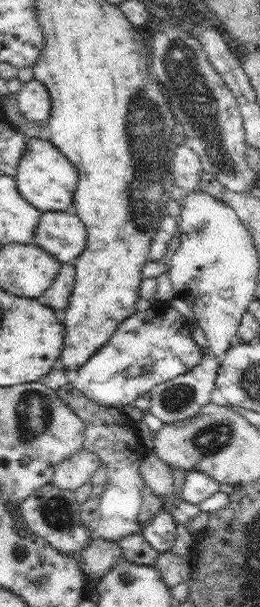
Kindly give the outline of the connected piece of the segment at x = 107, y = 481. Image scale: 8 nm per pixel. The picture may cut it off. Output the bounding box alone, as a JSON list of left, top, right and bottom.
[59,383,165,541]

